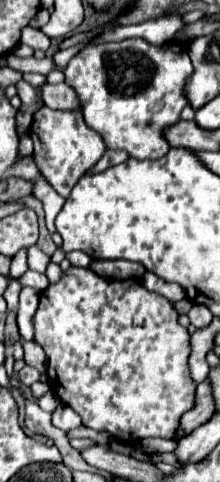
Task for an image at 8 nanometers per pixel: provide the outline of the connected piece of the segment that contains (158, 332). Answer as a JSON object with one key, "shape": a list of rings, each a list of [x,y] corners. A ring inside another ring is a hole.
{"shape":[[[71,266],[63,278],[49,286],[47,290],[41,292],[41,300],[39,300],[39,310],[35,314],[35,342],[43,346],[45,354],[47,354],[47,378],[49,378],[49,386],[55,392],[55,396],[71,406],[83,420],[83,426],[89,426],[93,430],[105,430],[109,432],[113,438],[137,446],[143,438],[165,438],[165,440],[181,440],[179,432],[179,420],[181,416],[193,408],[195,404],[195,382],[189,374],[189,354],[191,354],[191,344],[189,344],[189,332],[187,328],[183,328],[177,322],[177,312],[173,308],[173,304],[169,300],[165,300],[159,294],[153,292],[145,292],[145,288],[141,288],[143,284],[137,280],[105,280],[101,276],[97,276],[93,270],[85,270],[85,268],[75,268]]]}

